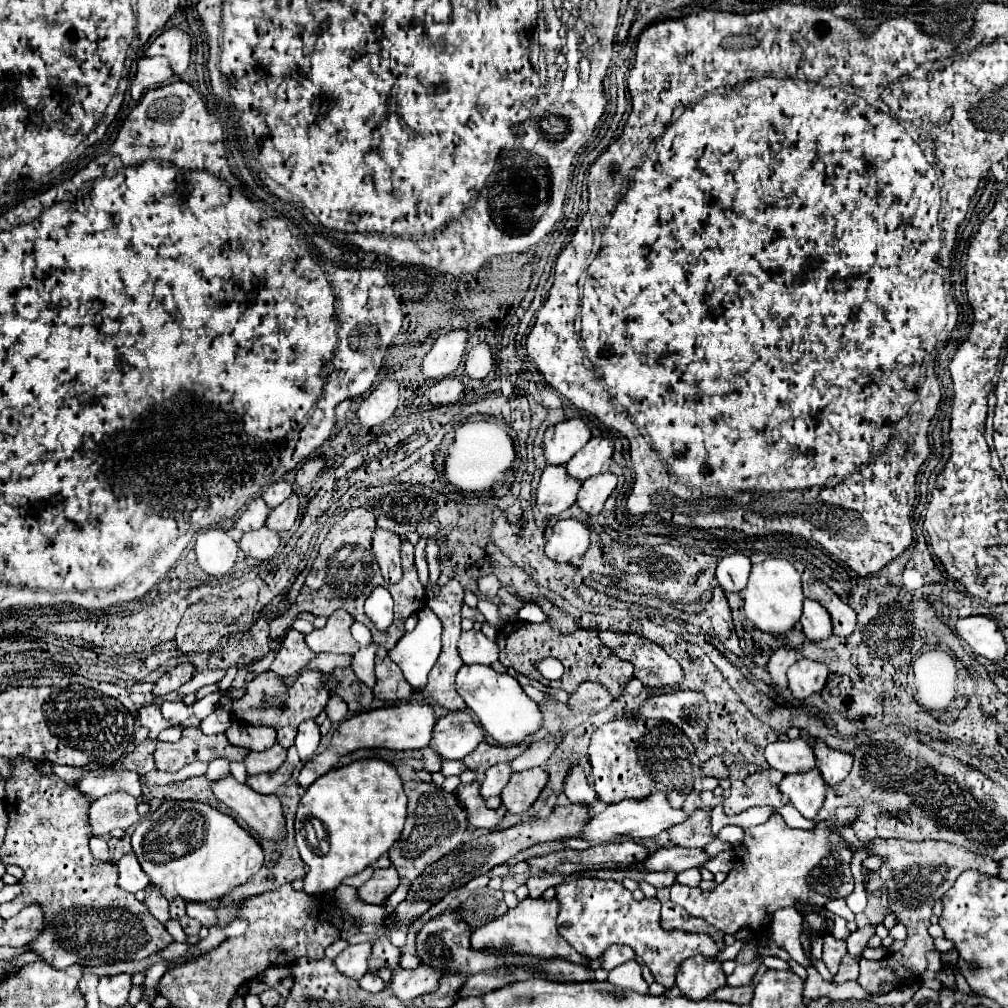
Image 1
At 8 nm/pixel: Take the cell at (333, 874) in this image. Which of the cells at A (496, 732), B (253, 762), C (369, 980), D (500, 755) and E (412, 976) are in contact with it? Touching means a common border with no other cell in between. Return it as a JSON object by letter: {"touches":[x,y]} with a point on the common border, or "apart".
{"A":"apart","B":"apart","C":"apart","D":"apart","E":"apart"}

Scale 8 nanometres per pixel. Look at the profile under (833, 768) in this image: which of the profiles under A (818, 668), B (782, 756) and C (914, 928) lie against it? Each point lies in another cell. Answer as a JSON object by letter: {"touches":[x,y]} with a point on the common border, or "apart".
{"A":"apart","B":{"touches":[814,754]},"C":"apart"}

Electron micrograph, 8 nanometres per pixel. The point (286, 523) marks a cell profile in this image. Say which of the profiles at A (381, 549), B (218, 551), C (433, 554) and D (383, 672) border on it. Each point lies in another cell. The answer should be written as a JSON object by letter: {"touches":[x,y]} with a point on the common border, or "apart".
{"A":"apart","B":"apart","C":"apart","D":"apart"}

